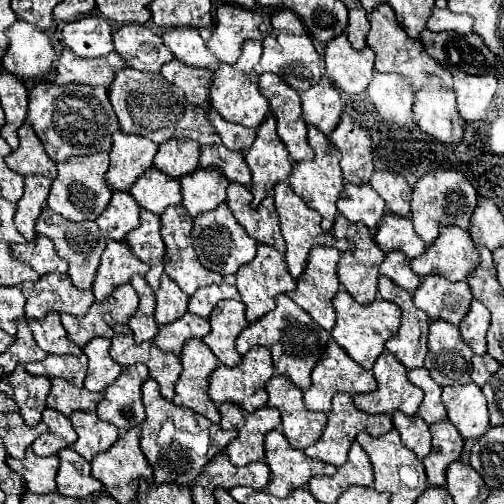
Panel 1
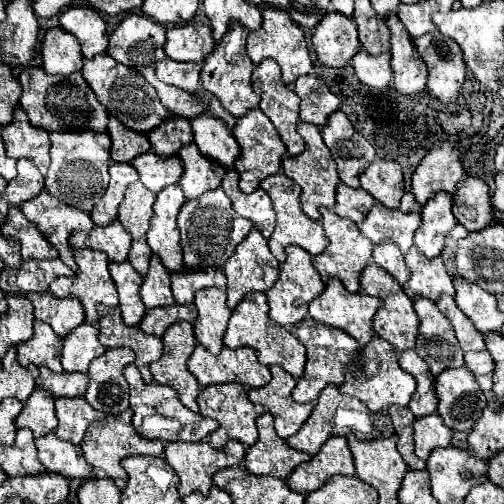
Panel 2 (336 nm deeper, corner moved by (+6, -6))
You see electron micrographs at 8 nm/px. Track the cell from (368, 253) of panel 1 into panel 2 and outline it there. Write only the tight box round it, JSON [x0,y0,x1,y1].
[313,210,373,292]

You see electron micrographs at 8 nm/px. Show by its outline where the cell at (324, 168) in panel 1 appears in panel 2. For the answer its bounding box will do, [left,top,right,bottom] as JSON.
[283,122,339,220]

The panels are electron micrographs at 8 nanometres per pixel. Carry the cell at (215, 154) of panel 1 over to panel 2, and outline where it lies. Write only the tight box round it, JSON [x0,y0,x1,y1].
[191,114,239,170]

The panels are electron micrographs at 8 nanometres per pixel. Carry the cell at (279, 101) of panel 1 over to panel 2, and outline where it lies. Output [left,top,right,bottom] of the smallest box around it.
[253,58,305,156]

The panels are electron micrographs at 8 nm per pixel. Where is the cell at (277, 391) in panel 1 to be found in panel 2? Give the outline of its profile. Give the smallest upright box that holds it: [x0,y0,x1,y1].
[249,366,313,440]

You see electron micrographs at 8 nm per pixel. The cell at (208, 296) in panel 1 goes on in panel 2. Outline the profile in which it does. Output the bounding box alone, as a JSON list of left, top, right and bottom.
[171,268,227,304]

